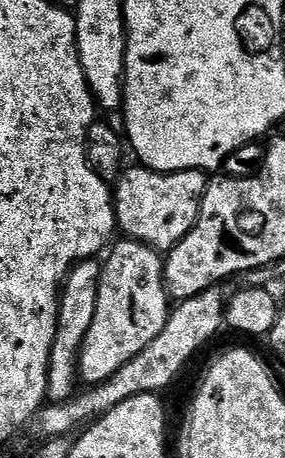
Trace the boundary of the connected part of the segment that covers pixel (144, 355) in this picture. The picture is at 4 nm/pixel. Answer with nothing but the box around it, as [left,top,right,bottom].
[37,285,229,439]

